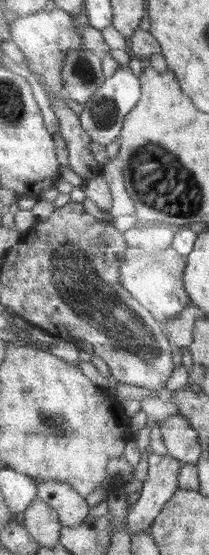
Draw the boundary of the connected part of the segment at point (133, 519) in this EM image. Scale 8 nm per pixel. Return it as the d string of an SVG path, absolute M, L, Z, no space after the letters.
M149 450L147 455L148 478L142 482L139 497L130 505L124 526L130 534L148 530L165 501L177 488L177 473L182 462L166 456L158 456Z

